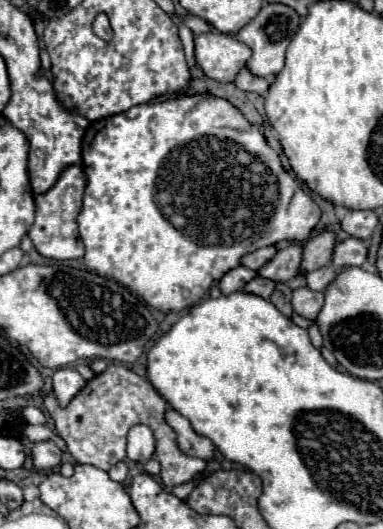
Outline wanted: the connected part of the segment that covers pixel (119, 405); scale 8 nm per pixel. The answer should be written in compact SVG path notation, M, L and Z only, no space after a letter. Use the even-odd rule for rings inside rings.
M110 364L106 372L94 376L78 392L78 396L74 398L74 402L70 402L70 406L60 408L54 394L50 394L44 400L44 406L46 406L48 414L54 418L58 434L66 440L68 452L80 464L92 464L96 468L110 470L114 464L118 464L120 460L126 458L124 454L126 454L128 428L134 424L146 422L146 424L150 424L150 428L154 430L154 436L156 436L156 458L162 466L160 478L162 478L162 484L166 486L166 490L172 490L178 484L186 484L196 474L206 470L204 460L184 456L178 450L178 446L174 446L174 430L170 430L170 426L164 420L164 410L166 410L164 398L158 392L154 392L154 388L148 380L140 378L138 374L134 374L132 370L128 370L124 366Z

